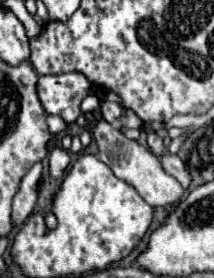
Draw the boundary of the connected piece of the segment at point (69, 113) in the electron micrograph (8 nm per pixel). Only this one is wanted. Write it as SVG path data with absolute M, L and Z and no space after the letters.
M82 72L46 74L38 76L36 90L48 114L58 114L66 122L74 122L82 114L80 102L92 92L92 84Z

